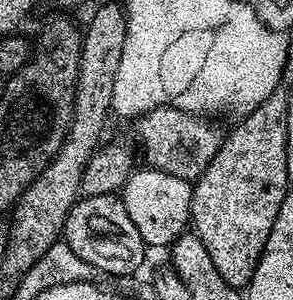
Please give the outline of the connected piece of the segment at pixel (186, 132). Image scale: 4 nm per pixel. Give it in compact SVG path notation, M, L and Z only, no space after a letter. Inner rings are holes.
M160 106L136 119L137 138L150 167L171 172L171 176L195 180L211 164L215 152L221 147L222 131L212 126L208 117L176 110L174 106Z

